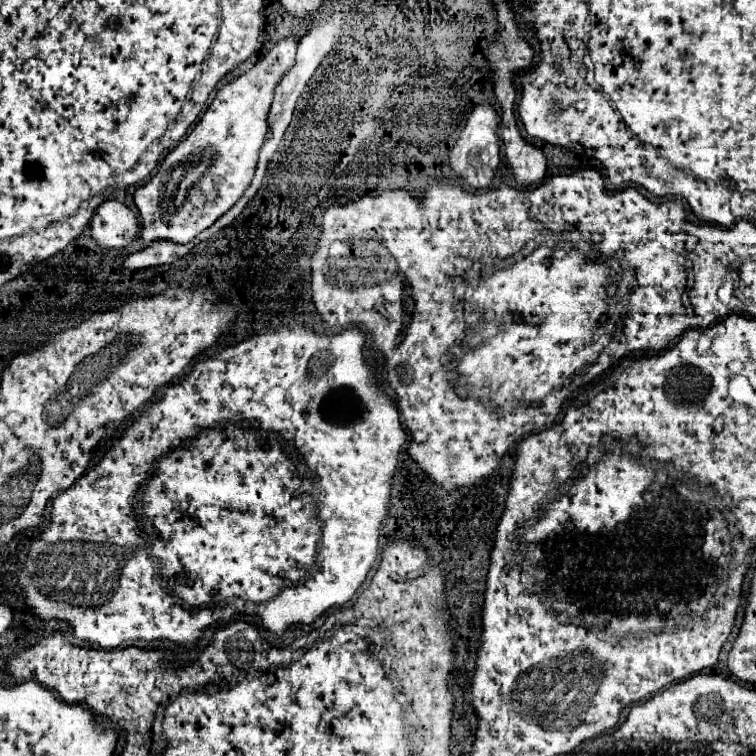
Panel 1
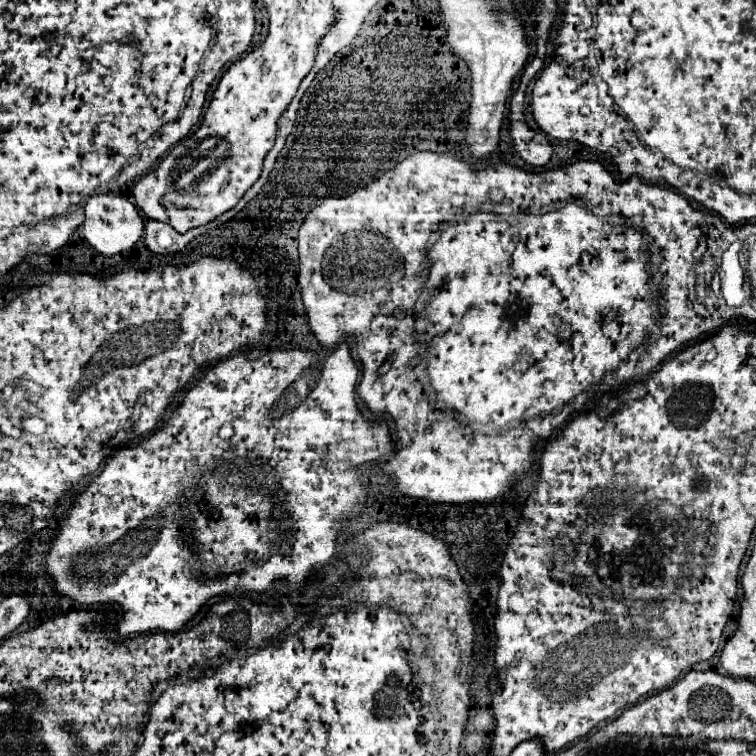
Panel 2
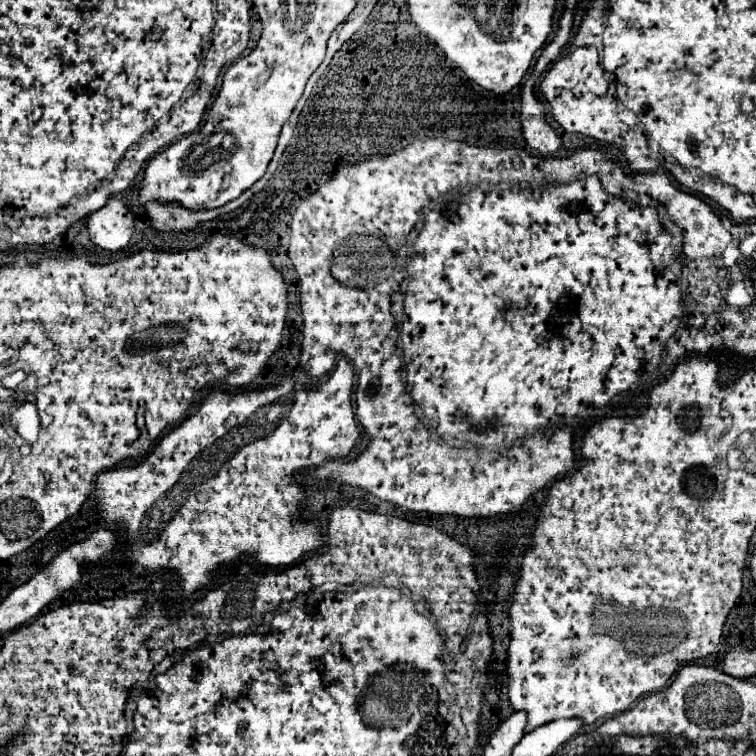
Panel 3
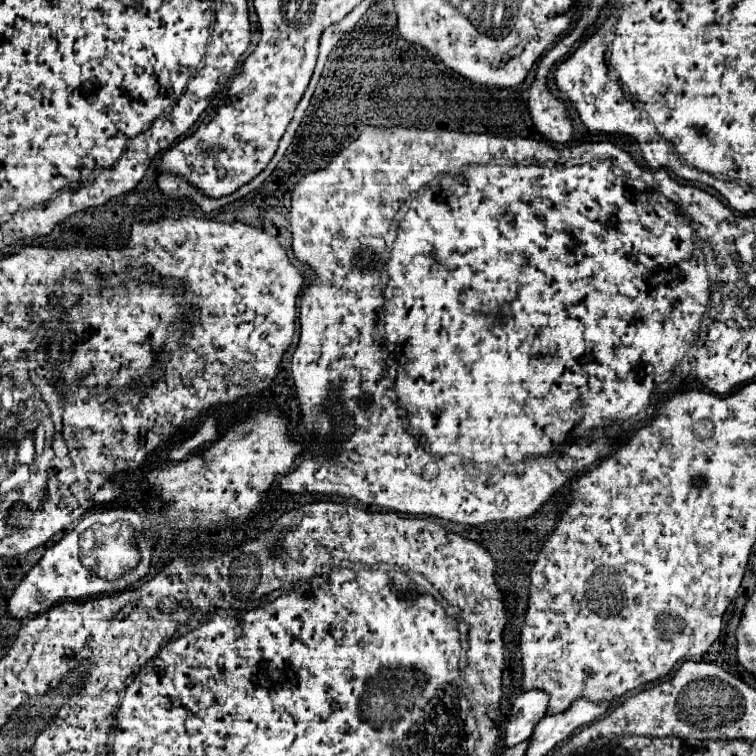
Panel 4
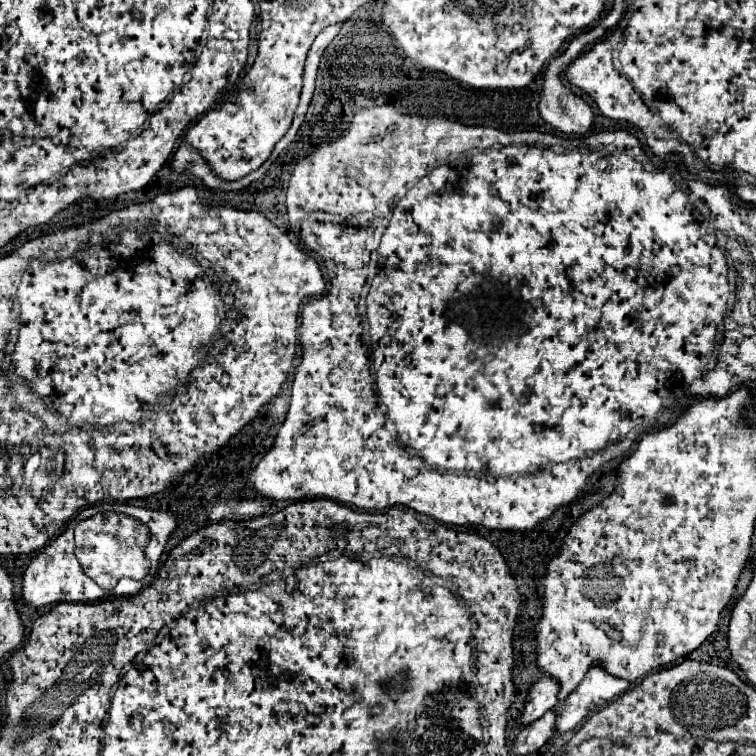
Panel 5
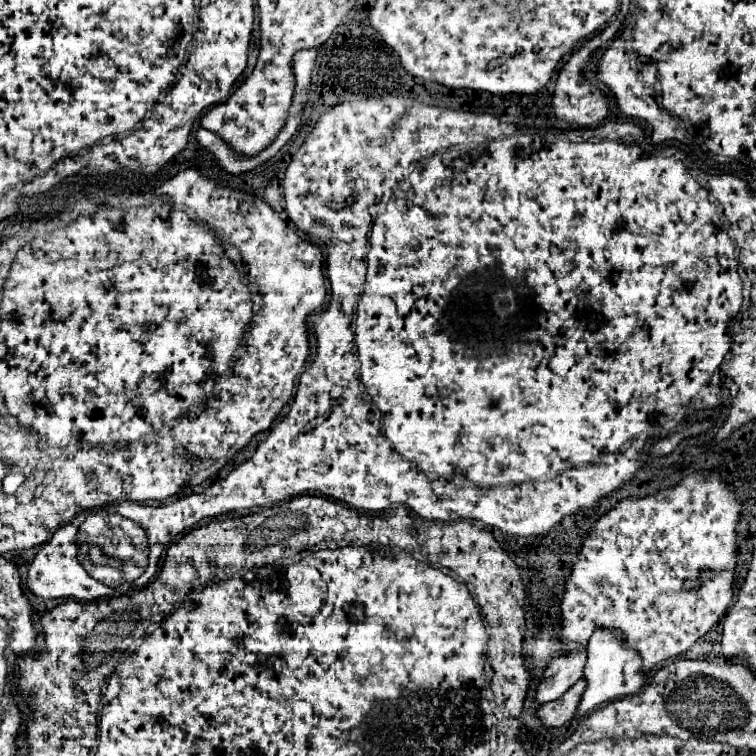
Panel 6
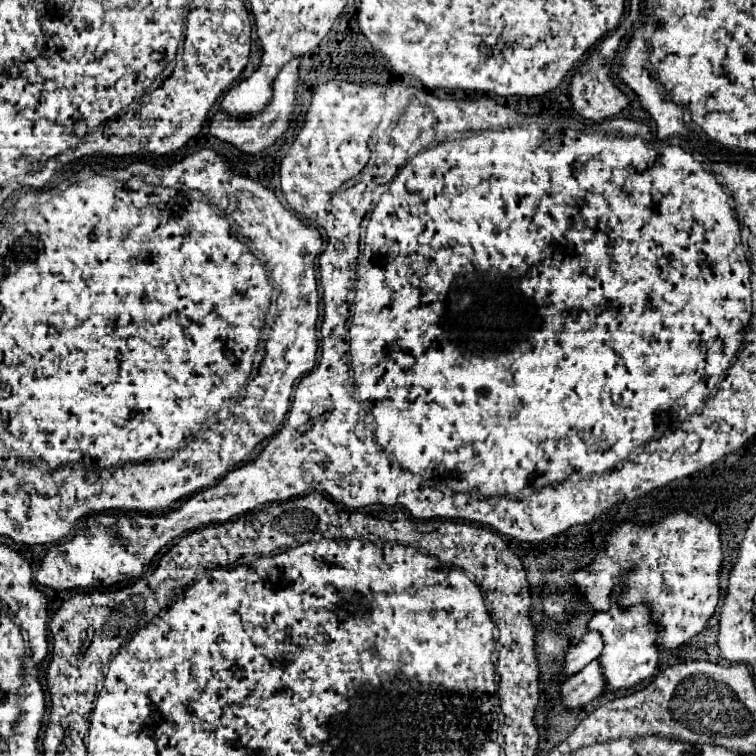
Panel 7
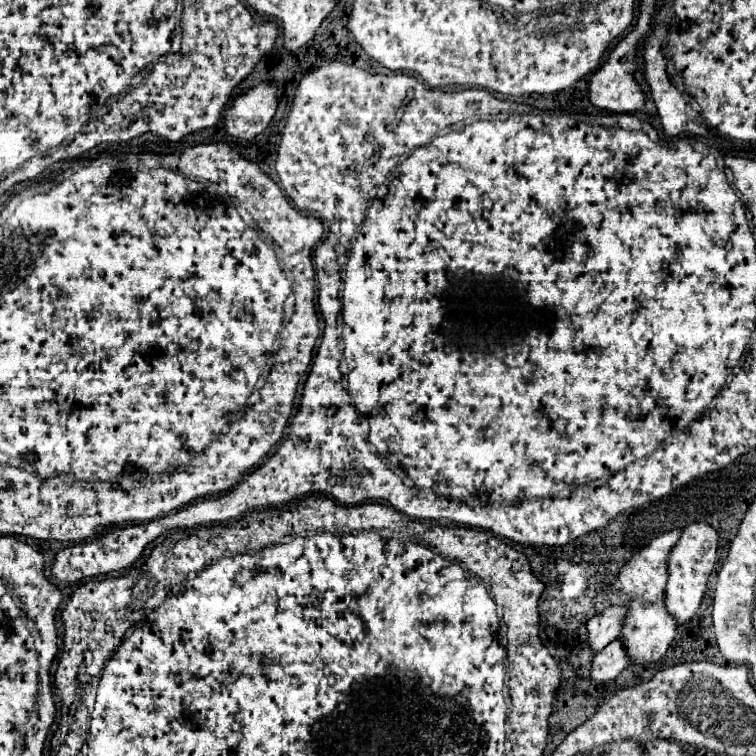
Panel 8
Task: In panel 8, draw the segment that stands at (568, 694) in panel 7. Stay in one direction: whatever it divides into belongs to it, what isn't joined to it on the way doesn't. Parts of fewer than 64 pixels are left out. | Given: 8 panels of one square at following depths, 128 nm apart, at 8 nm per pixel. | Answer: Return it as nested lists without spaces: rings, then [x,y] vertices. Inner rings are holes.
[[[620,640],[610,642],[602,652],[598,652],[592,660],[592,670],[590,670],[590,680],[596,684],[604,684],[614,680],[626,666],[630,658],[622,646]]]

